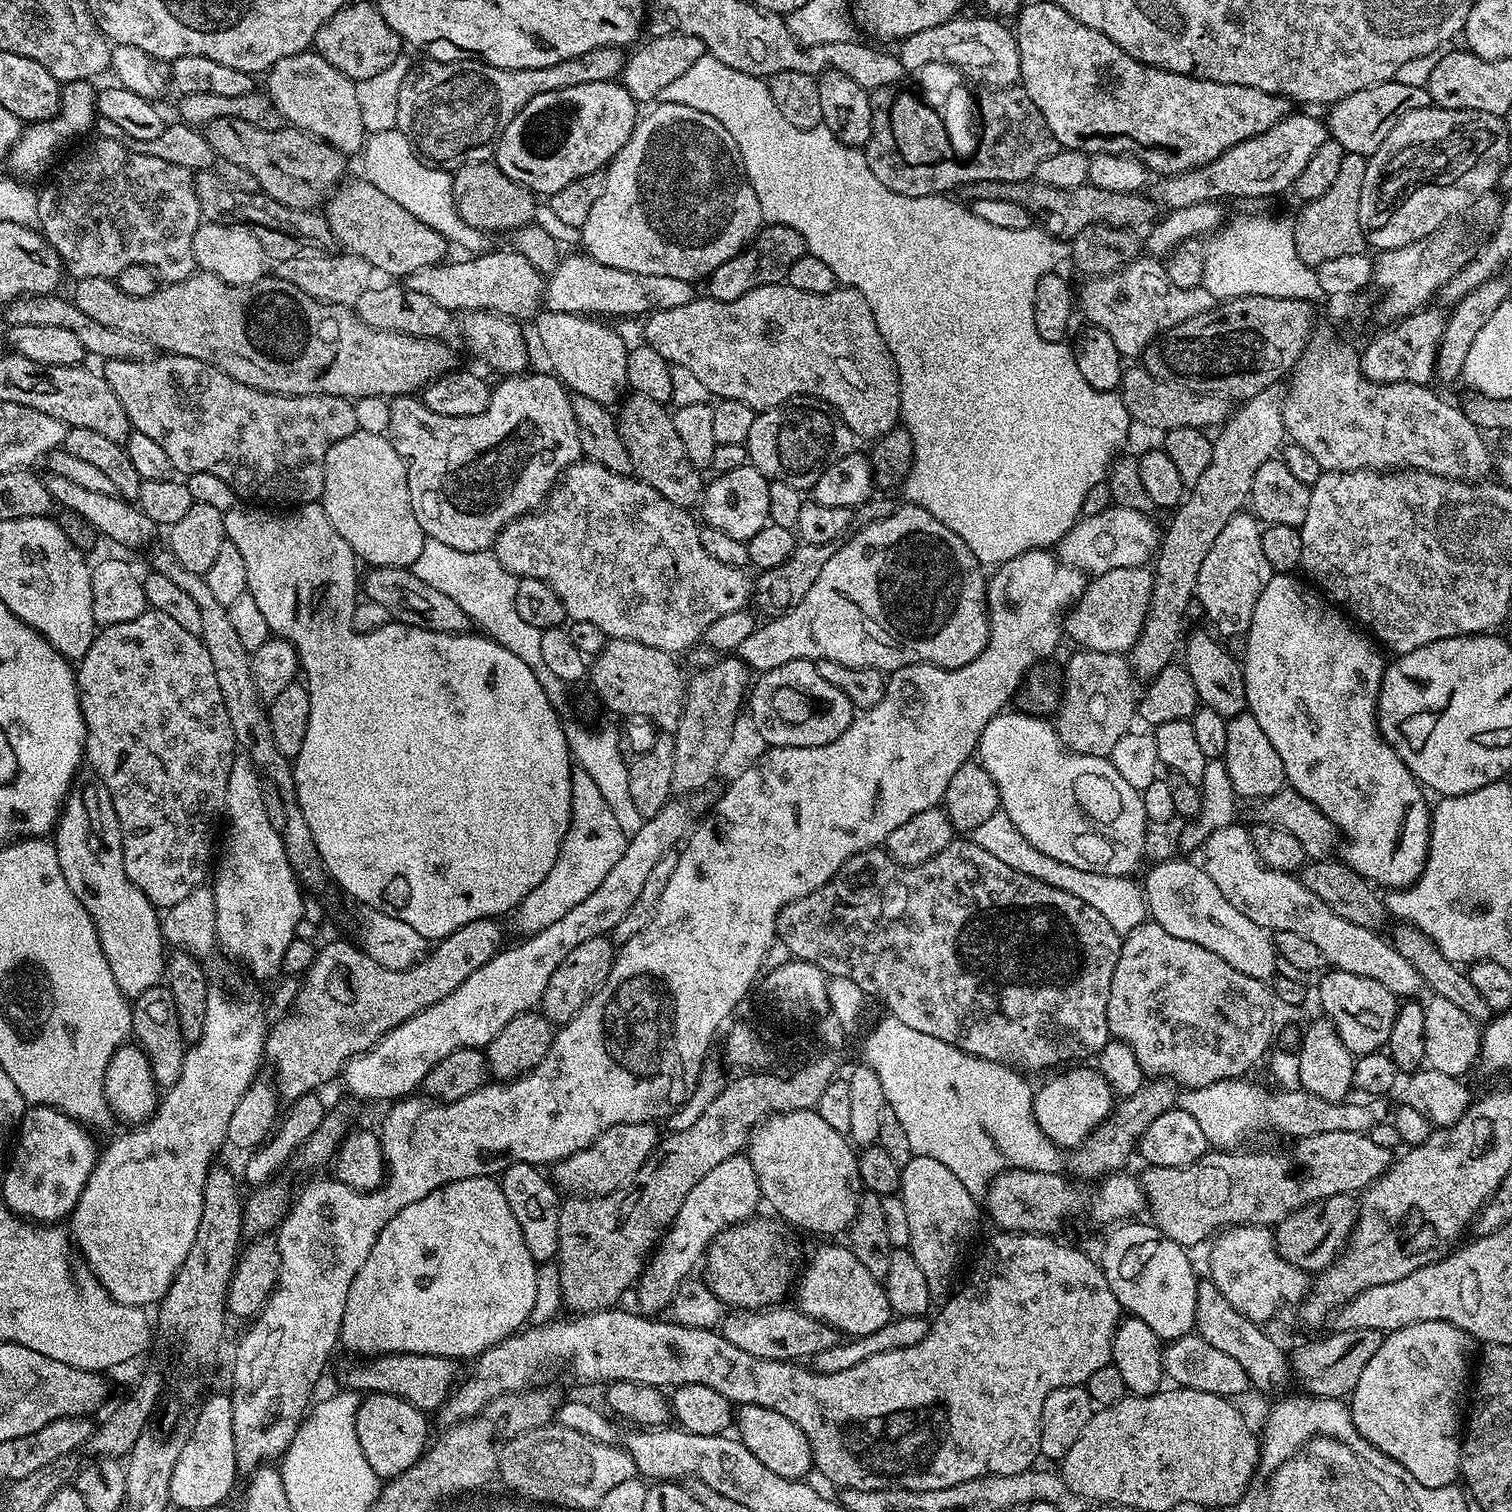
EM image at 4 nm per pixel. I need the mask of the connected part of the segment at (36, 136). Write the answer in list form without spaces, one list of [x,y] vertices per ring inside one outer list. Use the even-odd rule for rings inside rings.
[[[76,80],[72,84],[65,83],[60,90],[60,109],[49,120],[37,120],[29,123],[16,139],[10,157],[11,171],[17,177],[40,176],[56,160],[56,155],[71,142],[75,136],[93,127],[98,115],[96,111],[97,89],[89,81]]]

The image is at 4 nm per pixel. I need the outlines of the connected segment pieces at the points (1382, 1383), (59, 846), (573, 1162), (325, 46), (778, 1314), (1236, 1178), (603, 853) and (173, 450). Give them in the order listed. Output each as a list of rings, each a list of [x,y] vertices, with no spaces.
[[[1414,1322],[1410,1326],[1402,1326],[1402,1330],[1394,1330],[1385,1335],[1382,1346],[1378,1346],[1378,1354],[1374,1354],[1374,1358],[1370,1358],[1370,1362],[1366,1362],[1366,1370],[1362,1370],[1362,1378],[1358,1378],[1358,1386],[1353,1390],[1350,1397],[1352,1424],[1358,1430],[1360,1440],[1363,1443],[1373,1444],[1382,1455],[1389,1456],[1396,1464],[1401,1464],[1413,1476],[1411,1479],[1415,1483],[1426,1486],[1427,1488],[1456,1484],[1460,1476],[1462,1413],[1465,1411],[1466,1397],[1470,1392],[1470,1369],[1474,1364],[1472,1347],[1474,1347],[1472,1336],[1466,1334],[1466,1330],[1462,1330],[1450,1322]]]
[[[80,778],[73,783],[60,809],[54,843],[62,878],[66,878],[66,886],[74,890],[74,898],[78,898],[86,914],[90,914],[98,930],[102,954],[106,954],[106,962],[110,962],[110,974],[114,974],[114,982],[118,982],[118,990],[126,997],[135,998],[161,983],[166,972],[162,916],[150,898],[126,878],[118,814],[114,814],[110,790],[106,790],[101,780]]]
[[[652,1122],[610,1126],[610,1130],[602,1133],[593,1144],[551,1165],[552,1183],[561,1193],[583,1197],[605,1196],[623,1189],[652,1155],[658,1143],[656,1128],[657,1125]]]
[[[349,2],[320,27],[314,41],[314,51],[326,58],[326,62],[330,62],[334,70],[342,70],[346,78],[357,82],[386,70],[401,54],[402,41],[371,2]]]
[[[784,1307],[729,1311],[720,1321],[718,1331],[727,1340],[734,1342],[738,1350],[746,1350],[746,1354],[754,1354],[754,1358],[763,1360],[796,1362],[801,1358],[810,1358],[818,1354],[818,1350],[830,1350],[830,1346],[841,1343],[841,1333],[828,1325],[826,1321],[810,1318],[808,1314],[800,1311],[799,1307]]]
[[[1318,1133],[1312,1137],[1297,1139],[1292,1145],[1293,1148],[1284,1148],[1281,1152],[1209,1150],[1186,1168],[1157,1164],[1145,1167],[1145,1172],[1139,1173],[1138,1179],[1144,1187],[1146,1208],[1149,1213],[1152,1211],[1151,1219],[1156,1229],[1164,1235],[1165,1241],[1183,1249],[1182,1247],[1192,1248],[1204,1239],[1207,1241],[1226,1228],[1243,1224],[1275,1226],[1285,1220],[1291,1212],[1307,1204],[1331,1196],[1363,1193],[1394,1160],[1389,1149],[1370,1142],[1365,1133]]]
[[[577,767],[570,778],[570,806],[572,807],[572,821],[566,830],[566,838],[560,847],[558,858],[554,866],[550,866],[550,874],[526,894],[526,898],[514,909],[516,928],[521,937],[527,938],[534,932],[546,930],[553,922],[558,922],[566,910],[574,910],[582,898],[594,894],[598,886],[602,886],[602,878],[610,874],[614,862],[622,858],[622,850],[628,844],[628,837],[624,836],[618,826],[609,803],[602,798],[601,791],[586,770]]]
[[[156,354],[151,358],[143,360],[106,360],[102,364],[102,375],[105,382],[118,394],[118,402],[122,402],[122,410],[130,418],[133,429],[142,434],[147,434],[158,446],[162,446],[166,458],[170,458],[173,469],[185,477],[194,474],[214,474],[217,478],[222,478],[222,482],[230,485],[236,491],[237,497],[246,499],[248,502],[264,502],[260,500],[273,500],[276,504],[288,504],[284,506],[299,506],[301,504],[315,504],[324,494],[324,463],[326,454],[334,442],[346,438],[350,434],[358,431],[356,426],[356,406],[353,401],[343,396],[280,396],[276,392],[263,392],[254,390],[210,366],[204,360],[198,358],[186,358],[185,356],[174,356],[171,354]]]

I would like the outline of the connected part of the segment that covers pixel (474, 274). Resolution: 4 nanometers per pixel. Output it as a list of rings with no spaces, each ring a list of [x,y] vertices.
[[[493,250],[464,259],[457,264],[445,262],[414,270],[414,274],[403,277],[403,287],[415,290],[417,294],[426,294],[426,298],[438,302],[438,306],[453,314],[497,312],[499,316],[508,316],[517,322],[528,322],[541,311],[545,277],[526,260],[520,250]]]

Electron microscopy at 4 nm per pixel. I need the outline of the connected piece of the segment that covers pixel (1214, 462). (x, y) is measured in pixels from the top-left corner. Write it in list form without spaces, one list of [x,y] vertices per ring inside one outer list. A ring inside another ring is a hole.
[[[1272,385],[1268,387],[1266,390],[1259,391],[1258,394],[1254,395],[1248,401],[1245,401],[1236,411],[1236,409],[1231,413],[1231,416],[1221,425],[1221,428],[1217,431],[1215,438],[1213,439],[1213,446],[1211,452],[1211,460],[1210,465],[1207,466],[1206,471],[1202,474],[1201,478],[1198,478],[1198,482],[1194,484],[1187,493],[1185,500],[1181,503],[1180,507],[1173,513],[1173,520],[1167,530],[1163,533],[1161,539],[1161,546],[1158,550],[1154,565],[1156,564],[1156,568],[1154,567],[1153,573],[1153,586],[1151,592],[1151,600],[1150,606],[1147,610],[1146,622],[1143,623],[1142,634],[1139,635],[1138,642],[1134,642],[1134,646],[1132,647],[1132,651],[1127,653],[1126,659],[1128,661],[1128,665],[1132,668],[1132,675],[1142,679],[1142,680],[1149,680],[1156,677],[1161,670],[1165,668],[1166,665],[1170,664],[1174,659],[1174,652],[1179,649],[1179,646],[1182,642],[1182,636],[1180,640],[1180,634],[1182,632],[1182,628],[1184,626],[1184,618],[1186,616],[1186,612],[1188,610],[1188,606],[1193,603],[1196,591],[1196,584],[1198,578],[1198,572],[1202,568],[1202,562],[1205,561],[1206,554],[1210,552],[1210,547],[1214,544],[1218,535],[1221,534],[1222,529],[1226,524],[1229,522],[1230,518],[1234,515],[1237,515],[1243,508],[1241,508],[1244,504],[1249,501],[1251,497],[1253,482],[1254,482],[1254,475],[1255,471],[1258,470],[1258,467],[1262,466],[1262,464],[1268,460],[1270,460],[1280,449],[1283,445],[1283,442],[1286,438],[1286,433],[1284,431],[1284,421],[1283,421],[1283,404],[1284,404],[1284,397],[1286,395],[1285,389],[1281,385]]]

